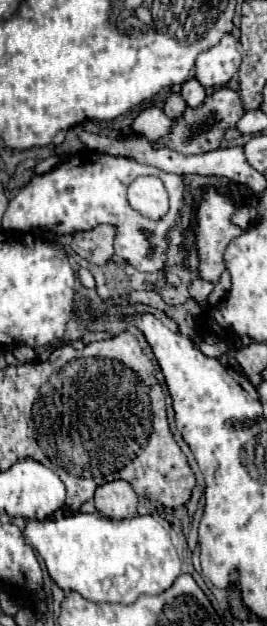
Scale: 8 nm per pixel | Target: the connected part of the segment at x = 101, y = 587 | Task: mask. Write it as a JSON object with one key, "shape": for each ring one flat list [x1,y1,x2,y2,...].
{"shape":[[75,512,71,516,57,516,45,520,27,520,23,538,43,558,53,582,69,592,79,592,91,602,119,602,133,604,141,594,161,594,181,574,181,558,169,538,169,532,153,516,133,516,125,520,109,520,99,512]]}

